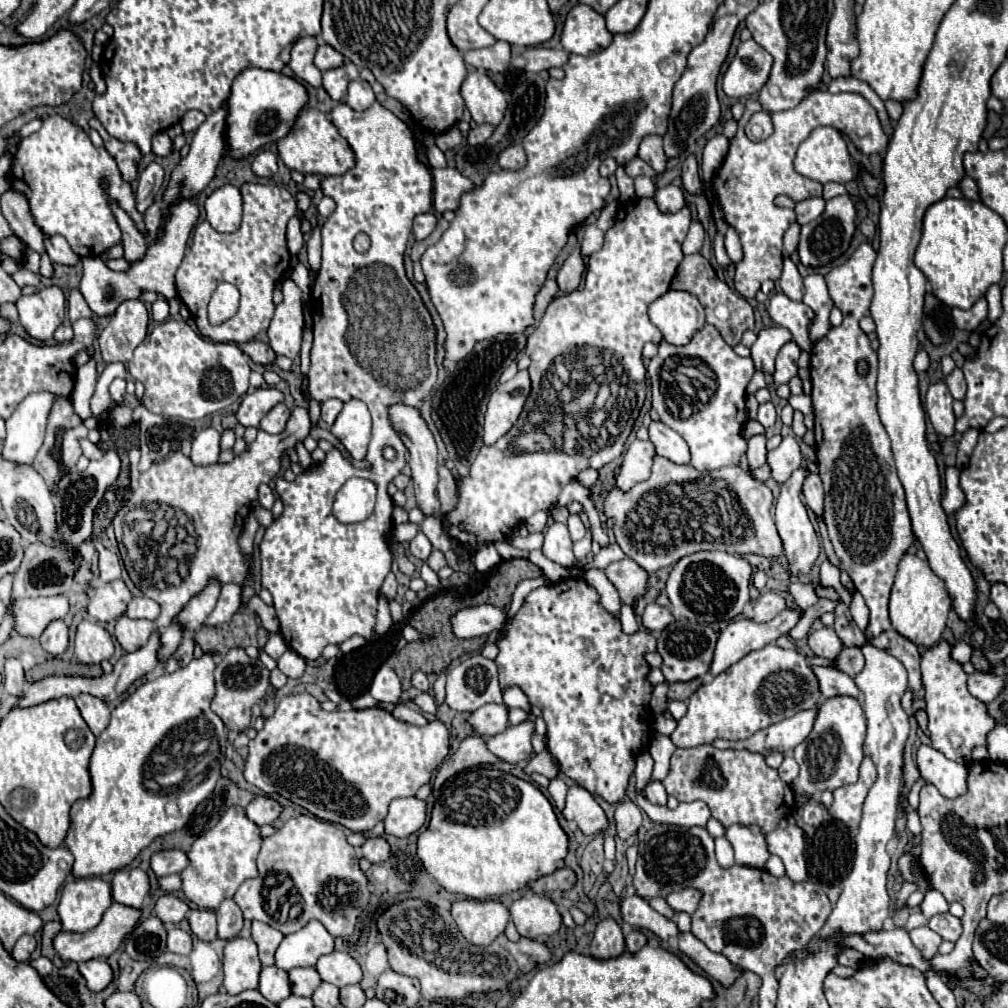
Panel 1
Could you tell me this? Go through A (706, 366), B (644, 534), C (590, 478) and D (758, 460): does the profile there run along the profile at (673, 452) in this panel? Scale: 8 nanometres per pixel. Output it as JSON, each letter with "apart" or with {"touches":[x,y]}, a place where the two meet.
{"A":{"touches":[681,438]},"B":{"touches":[673,462]},"C":"apart","D":"apart"}

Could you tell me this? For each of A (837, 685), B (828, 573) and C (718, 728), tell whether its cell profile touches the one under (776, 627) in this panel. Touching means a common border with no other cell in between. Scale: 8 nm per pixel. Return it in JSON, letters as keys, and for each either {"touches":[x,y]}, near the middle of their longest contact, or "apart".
{"A":"apart","B":"apart","C":{"touches":[743,656]}}

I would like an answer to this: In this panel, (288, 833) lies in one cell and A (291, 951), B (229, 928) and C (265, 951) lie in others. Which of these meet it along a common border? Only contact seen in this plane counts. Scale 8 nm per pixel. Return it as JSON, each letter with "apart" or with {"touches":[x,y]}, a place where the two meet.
{"A":{"touches":[309,922]},"B":{"touches":[239,908]},"C":{"touches":[270,926]}}

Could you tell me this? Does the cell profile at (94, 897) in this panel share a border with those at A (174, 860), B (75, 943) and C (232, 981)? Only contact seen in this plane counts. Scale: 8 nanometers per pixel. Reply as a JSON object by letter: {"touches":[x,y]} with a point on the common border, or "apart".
{"A":"apart","B":{"touches":[90,928]},"C":"apart"}

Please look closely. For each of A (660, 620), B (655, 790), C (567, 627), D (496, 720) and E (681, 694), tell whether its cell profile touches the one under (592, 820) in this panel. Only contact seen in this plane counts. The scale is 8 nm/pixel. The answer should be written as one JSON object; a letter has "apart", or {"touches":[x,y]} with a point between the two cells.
{"A":"apart","B":"apart","C":{"touches":[586,789]},"D":"apart","E":"apart"}

